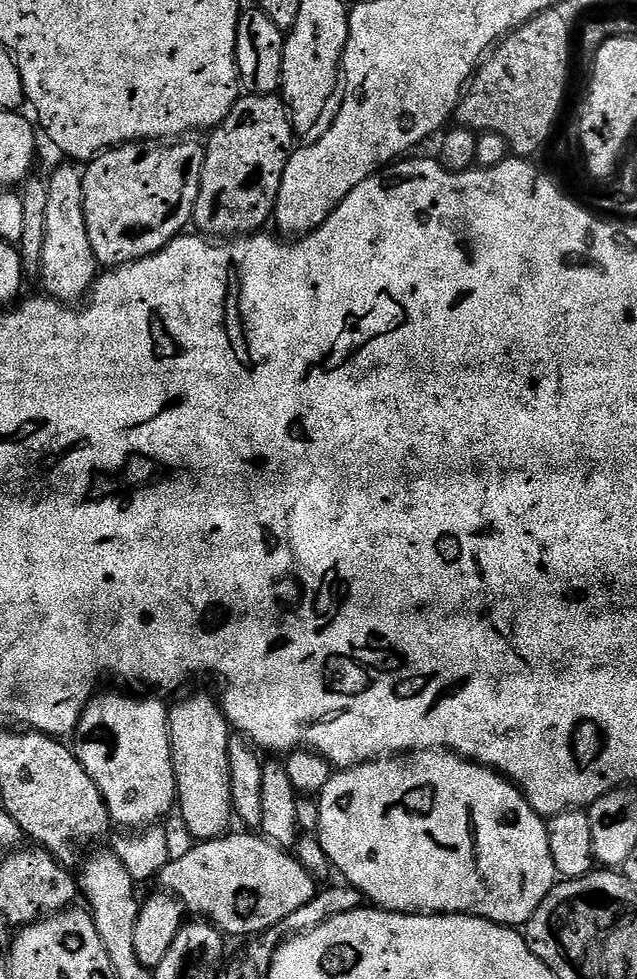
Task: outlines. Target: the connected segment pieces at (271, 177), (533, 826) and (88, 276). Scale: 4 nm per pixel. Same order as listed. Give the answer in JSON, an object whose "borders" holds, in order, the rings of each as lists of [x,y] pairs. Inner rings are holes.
{"borders":[[[[276,94],[241,95],[230,114],[209,136],[212,137],[206,140],[198,198],[192,211],[195,231],[216,238],[259,233],[263,229],[260,227],[273,219],[282,174],[294,148],[288,105]]],[[[416,750],[411,754],[393,754],[387,758],[370,760],[367,764],[355,764],[353,768],[333,771],[330,782],[318,793],[320,802],[320,831],[322,850],[330,858],[333,869],[340,872],[345,881],[363,894],[369,905],[386,912],[410,912],[413,914],[467,914],[481,916],[495,924],[523,926],[542,906],[546,894],[558,883],[554,858],[550,858],[550,842],[545,817],[539,816],[530,806],[524,793],[495,768],[465,760],[463,756],[447,750]]],[[[64,162],[61,168],[53,170],[46,183],[46,242],[42,242],[38,279],[44,283],[43,291],[51,299],[80,302],[87,297],[98,275],[94,246],[90,246],[90,238],[86,234],[84,173],[75,163]]]]}

